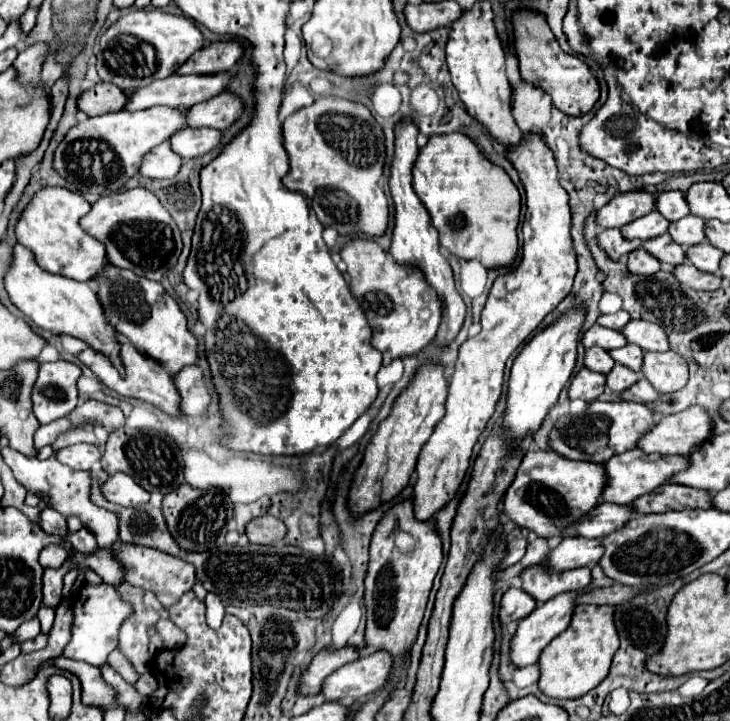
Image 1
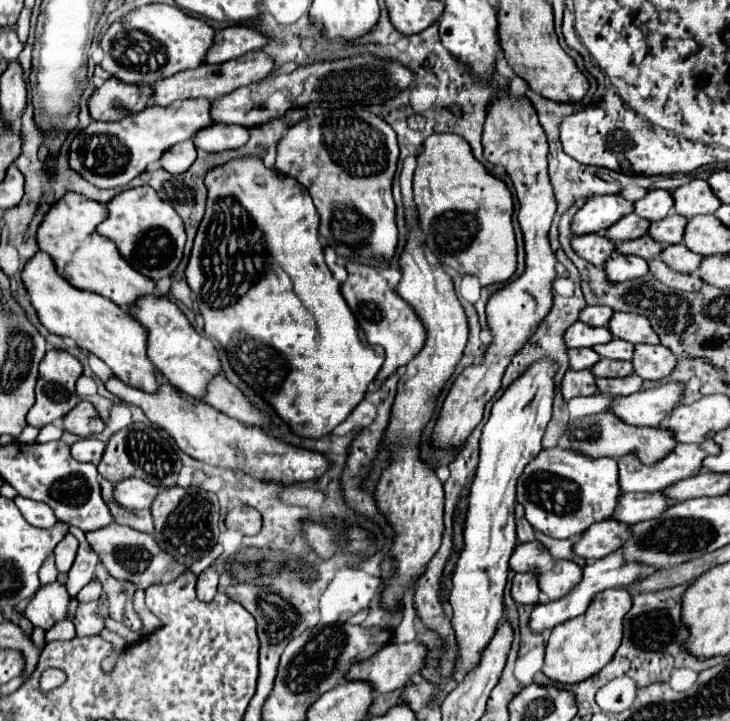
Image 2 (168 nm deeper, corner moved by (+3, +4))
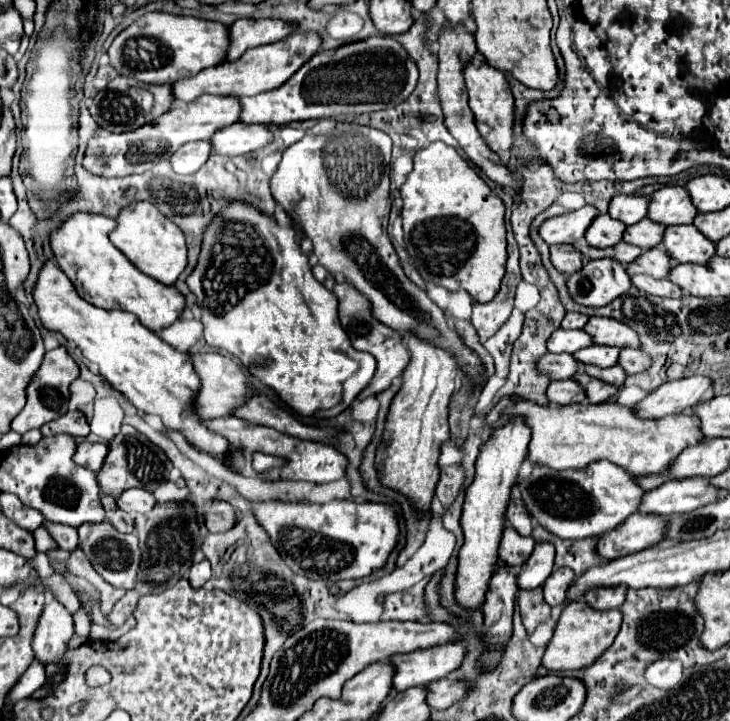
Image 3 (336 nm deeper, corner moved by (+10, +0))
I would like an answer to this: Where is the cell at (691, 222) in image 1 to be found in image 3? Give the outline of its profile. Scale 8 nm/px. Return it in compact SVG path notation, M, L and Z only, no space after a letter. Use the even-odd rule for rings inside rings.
M642 219L630 227L626 227L622 241L638 245L640 249L652 249L662 245L662 231L666 227L662 227L660 223L650 223L650 219Z

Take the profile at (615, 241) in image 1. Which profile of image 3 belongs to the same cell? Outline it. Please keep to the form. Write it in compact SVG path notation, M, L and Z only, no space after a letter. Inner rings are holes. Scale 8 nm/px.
M572 245L550 247L550 261L564 275L570 275L574 271L580 271L582 265L584 265L582 255L578 255L578 251Z

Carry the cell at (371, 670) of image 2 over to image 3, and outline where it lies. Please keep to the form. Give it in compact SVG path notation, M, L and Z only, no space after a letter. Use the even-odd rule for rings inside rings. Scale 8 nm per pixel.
M448 643L432 649L418 649L406 655L392 657L398 663L398 675L394 675L394 689L404 691L416 685L434 683L462 665L466 647L462 643Z

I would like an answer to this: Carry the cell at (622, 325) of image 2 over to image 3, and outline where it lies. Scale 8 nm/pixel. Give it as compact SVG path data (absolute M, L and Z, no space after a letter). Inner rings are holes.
M590 317L584 331L592 337L596 345L608 345L608 347L640 347L638 333L626 327L624 323L618 323L616 319L606 317Z

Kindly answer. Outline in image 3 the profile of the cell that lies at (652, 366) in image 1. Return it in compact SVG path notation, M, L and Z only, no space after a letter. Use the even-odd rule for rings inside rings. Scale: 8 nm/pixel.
M622 349L618 355L618 365L628 373L640 373L650 365L650 357L640 349Z

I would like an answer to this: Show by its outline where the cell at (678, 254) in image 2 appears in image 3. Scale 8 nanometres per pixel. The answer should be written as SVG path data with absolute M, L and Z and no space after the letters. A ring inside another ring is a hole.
M654 247L644 251L638 259L634 259L630 265L626 265L626 273L634 275L634 273L644 273L656 279L666 277L666 271L670 271L670 255L666 255L666 251L662 251L662 247Z

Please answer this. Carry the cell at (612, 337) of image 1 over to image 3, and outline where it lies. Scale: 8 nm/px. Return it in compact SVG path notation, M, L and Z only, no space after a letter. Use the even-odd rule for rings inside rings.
M556 329L548 339L548 351L550 353L576 353L578 349L590 347L592 339L582 329Z

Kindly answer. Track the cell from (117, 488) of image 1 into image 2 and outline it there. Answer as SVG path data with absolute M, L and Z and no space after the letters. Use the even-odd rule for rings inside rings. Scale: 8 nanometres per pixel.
M123 479L113 485L113 497L121 507L127 509L145 509L151 507L157 495L157 487L141 479Z

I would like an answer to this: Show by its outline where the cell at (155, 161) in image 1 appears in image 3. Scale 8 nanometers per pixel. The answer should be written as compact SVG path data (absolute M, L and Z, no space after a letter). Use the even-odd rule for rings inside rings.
M198 141L198 143L186 143L186 147L180 147L170 163L172 163L172 169L176 173L182 173L182 175L192 175L194 171L198 171L210 157L212 153L212 143L210 141Z

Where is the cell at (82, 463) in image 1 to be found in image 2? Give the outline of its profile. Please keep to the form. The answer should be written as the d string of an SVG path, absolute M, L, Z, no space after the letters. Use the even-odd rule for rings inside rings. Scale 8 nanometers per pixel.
M87 437L87 439L79 439L71 445L71 457L77 461L89 461L89 463L99 463L101 455L103 455L105 443L95 439L95 437Z

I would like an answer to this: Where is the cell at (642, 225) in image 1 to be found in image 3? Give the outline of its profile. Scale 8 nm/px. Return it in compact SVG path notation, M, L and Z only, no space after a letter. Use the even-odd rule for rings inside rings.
M608 213L596 215L586 231L586 241L592 247L612 247L612 245L620 243L624 229L626 229L626 225L618 223Z

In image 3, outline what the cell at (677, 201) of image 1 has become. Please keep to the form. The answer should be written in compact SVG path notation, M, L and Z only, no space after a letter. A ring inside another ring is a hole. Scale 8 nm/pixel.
M616 195L608 205L608 215L622 221L624 225L638 223L646 217L648 199L638 195Z

